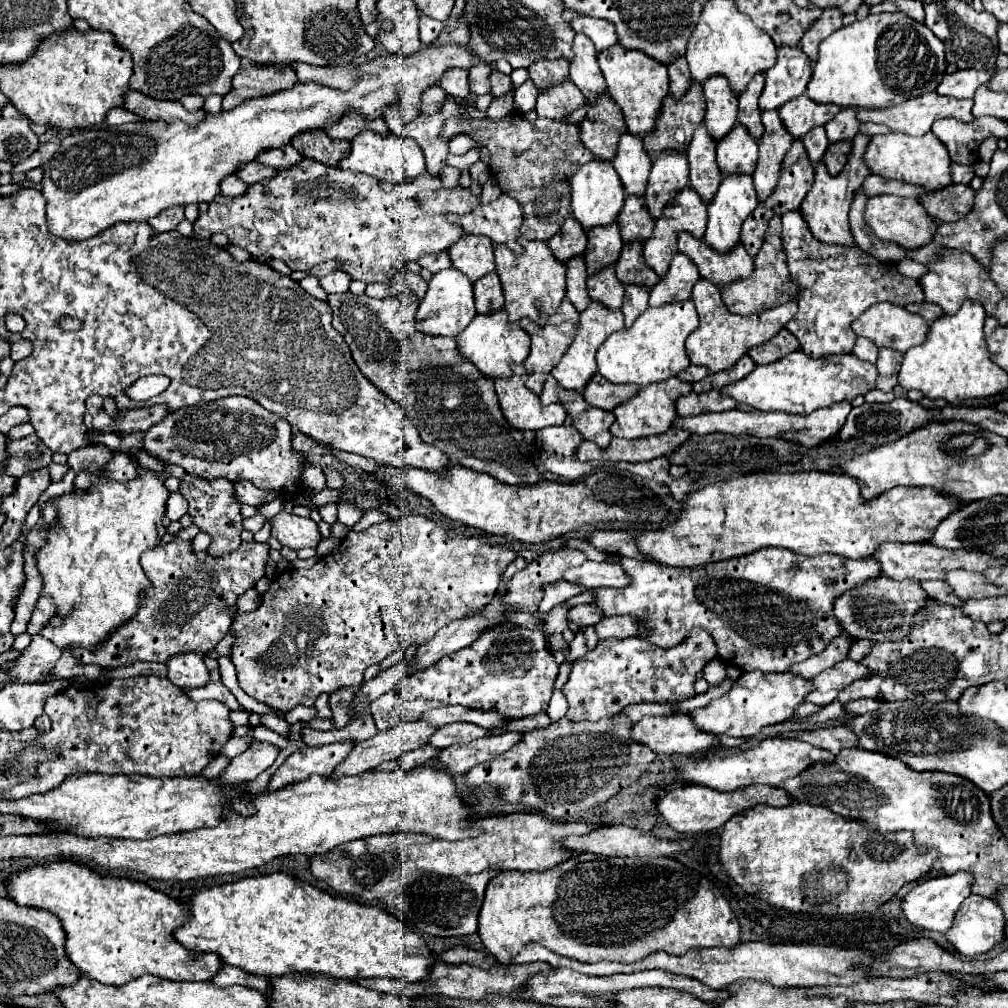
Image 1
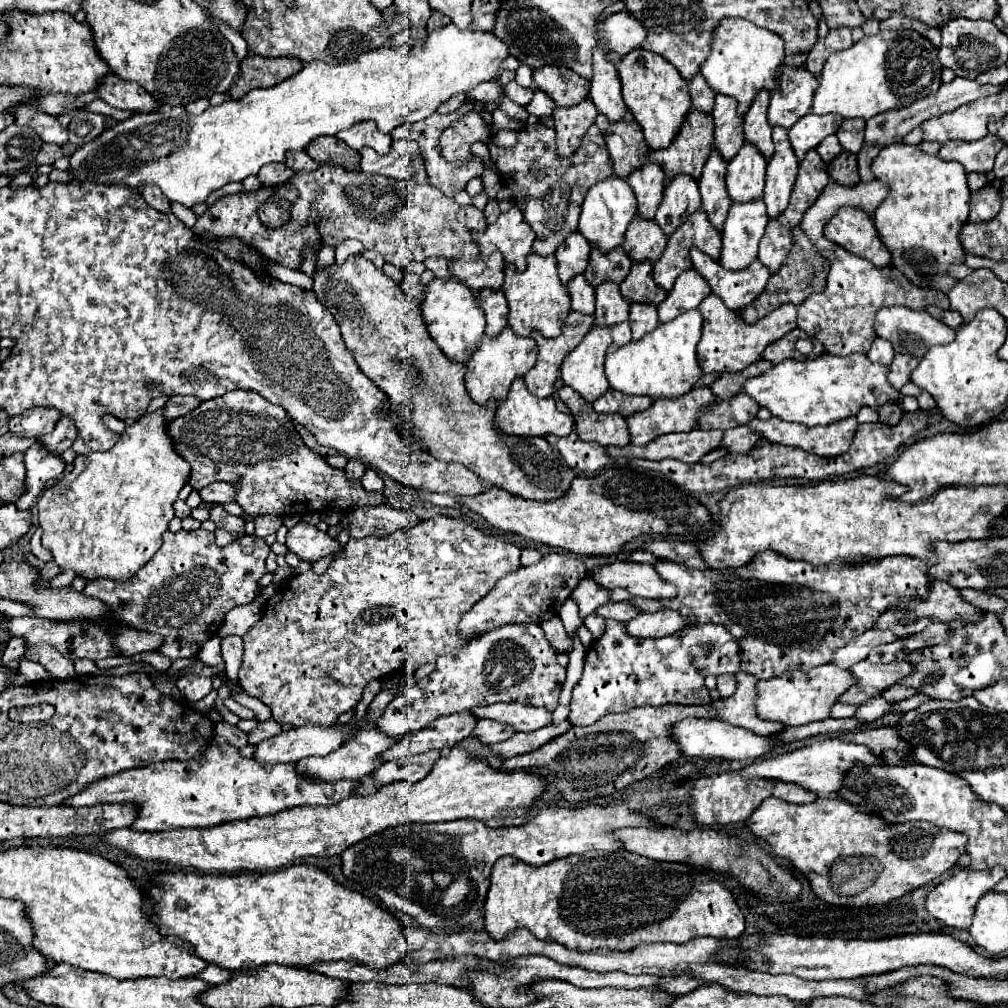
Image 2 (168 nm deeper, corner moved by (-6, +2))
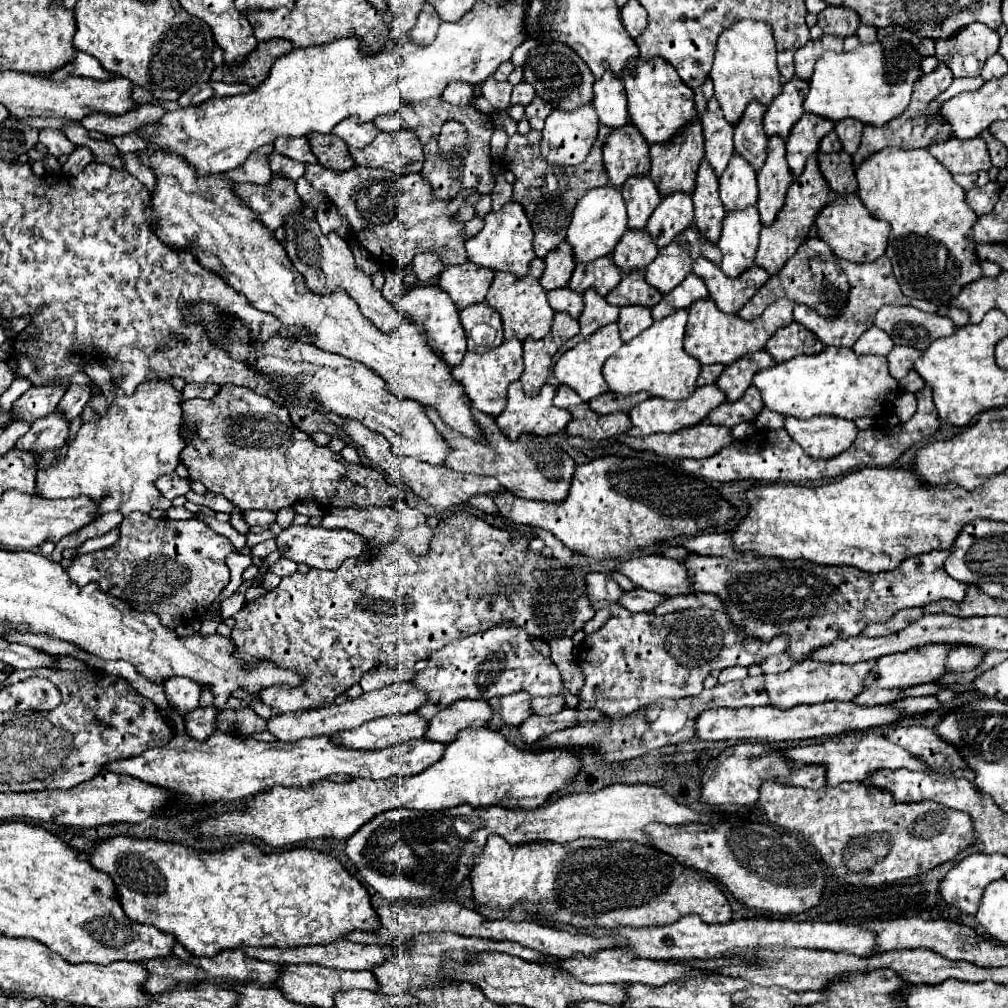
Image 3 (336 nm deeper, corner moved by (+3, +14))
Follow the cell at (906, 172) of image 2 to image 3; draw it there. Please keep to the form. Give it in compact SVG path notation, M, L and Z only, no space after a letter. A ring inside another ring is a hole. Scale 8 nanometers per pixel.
M885 148L859 166L857 182L857 194L869 214L891 224L887 256L905 296L945 306L961 286L983 276L975 254L977 244L969 234L977 214L967 206L965 190L933 156L929 158L929 178L925 178L925 150Z

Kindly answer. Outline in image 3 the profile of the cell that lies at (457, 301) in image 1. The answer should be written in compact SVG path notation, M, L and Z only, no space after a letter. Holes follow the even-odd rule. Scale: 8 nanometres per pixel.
M419 286L419 288L413 288L411 292L407 292L405 296L396 298L391 304L397 310L401 310L401 314L405 314L411 322L421 326L431 350L435 354L443 356L443 360L451 368L461 364L461 358L467 352L467 338L465 338L465 330L459 320L459 310L453 306L453 300L449 298L449 294L439 290L439 286Z

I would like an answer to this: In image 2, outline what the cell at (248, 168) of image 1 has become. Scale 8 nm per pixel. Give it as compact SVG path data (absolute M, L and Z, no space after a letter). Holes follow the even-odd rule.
M284 162L266 164L266 166L258 172L258 178L260 178L260 182L262 182L264 186L284 184L284 182L288 182L292 176L294 176L294 170L288 168Z

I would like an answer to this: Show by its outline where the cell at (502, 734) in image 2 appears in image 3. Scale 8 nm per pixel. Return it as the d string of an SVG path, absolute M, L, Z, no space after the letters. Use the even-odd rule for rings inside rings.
M521 692L521 694L511 694L501 698L501 716L507 724L519 726L521 722L525 722L525 718L529 718L533 714L531 702L529 702L529 694Z

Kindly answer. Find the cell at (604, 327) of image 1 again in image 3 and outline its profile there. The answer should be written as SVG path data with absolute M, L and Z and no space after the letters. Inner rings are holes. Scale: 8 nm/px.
M617 324L603 326L601 330L597 330L595 334L591 334L583 342L579 342L575 348L569 348L561 354L561 358L557 360L557 364L553 368L553 376L555 376L557 384L565 384L565 386L573 388L583 398L583 402L589 402L589 400L605 394L609 388L607 388L607 382L601 374L601 368L603 368L605 360L609 356L613 356L621 346L623 346L623 340L619 336Z

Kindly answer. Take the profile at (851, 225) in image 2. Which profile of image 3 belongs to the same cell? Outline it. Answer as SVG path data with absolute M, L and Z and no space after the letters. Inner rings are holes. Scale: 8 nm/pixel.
M856 194L847 195L844 204L827 204L819 212L815 220L815 228L817 228L817 238L823 238L823 242L829 244L835 256L849 262L873 262L879 256L883 256L887 248L887 236L891 230L887 222L873 218L865 210L865 206Z

